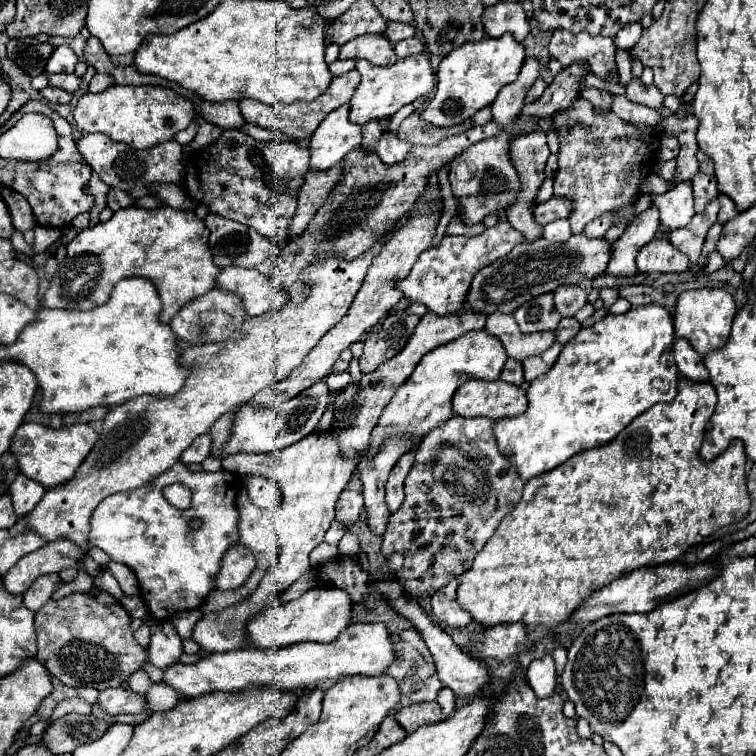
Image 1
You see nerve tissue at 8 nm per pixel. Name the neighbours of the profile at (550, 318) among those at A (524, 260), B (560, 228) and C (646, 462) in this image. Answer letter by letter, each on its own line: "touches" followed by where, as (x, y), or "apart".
A: touches (529, 300)
B: apart
C: apart

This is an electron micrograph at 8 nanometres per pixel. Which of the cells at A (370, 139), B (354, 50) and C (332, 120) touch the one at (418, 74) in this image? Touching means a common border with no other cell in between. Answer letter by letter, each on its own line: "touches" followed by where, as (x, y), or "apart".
A: touches (370, 122)
B: touches (376, 64)
C: touches (350, 120)

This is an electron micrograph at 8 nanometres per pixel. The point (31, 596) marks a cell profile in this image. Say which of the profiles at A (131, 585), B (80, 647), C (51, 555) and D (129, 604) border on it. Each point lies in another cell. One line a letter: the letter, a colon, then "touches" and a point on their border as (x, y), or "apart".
A: apart
B: touches (43, 605)
C: touches (40, 576)
D: apart

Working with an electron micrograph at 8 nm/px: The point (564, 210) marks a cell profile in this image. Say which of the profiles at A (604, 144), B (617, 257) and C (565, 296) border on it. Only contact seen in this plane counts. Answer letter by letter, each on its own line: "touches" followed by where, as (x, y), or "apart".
A: touches (570, 201)
B: apart
C: apart

